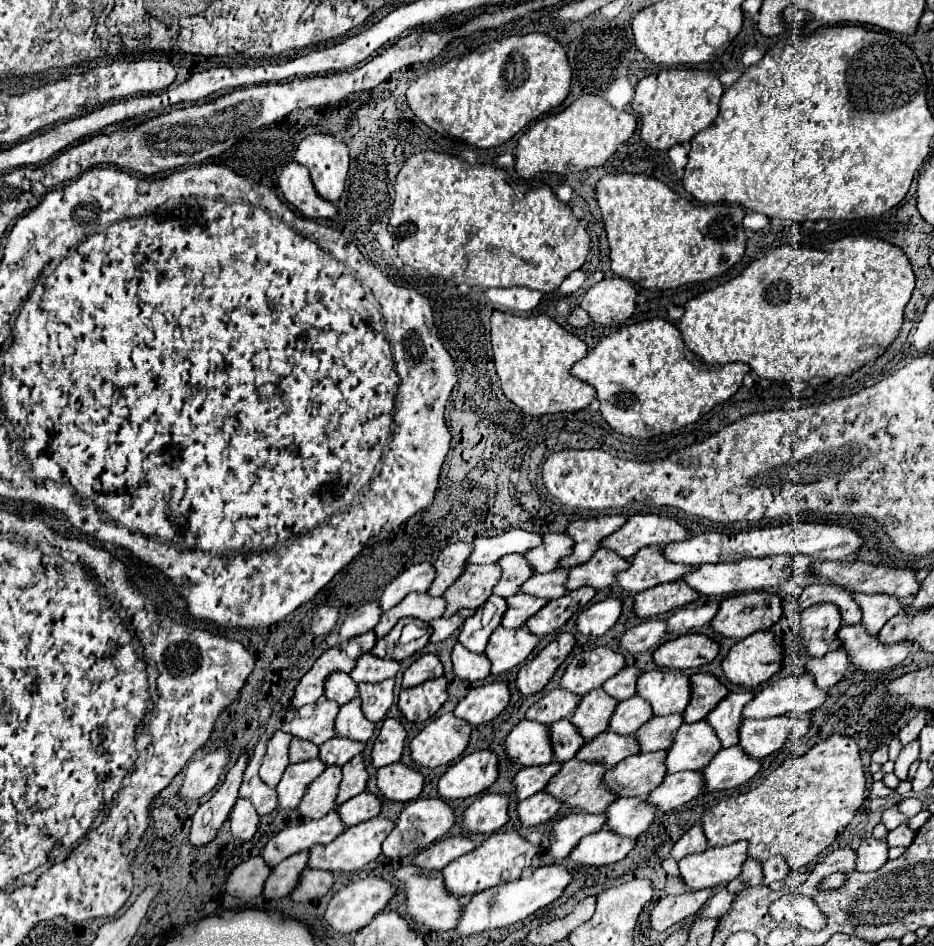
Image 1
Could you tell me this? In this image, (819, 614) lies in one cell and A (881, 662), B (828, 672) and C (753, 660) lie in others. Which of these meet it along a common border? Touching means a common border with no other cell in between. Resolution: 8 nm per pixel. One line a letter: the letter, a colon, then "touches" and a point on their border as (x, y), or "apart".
A: touches (838, 636)
B: touches (825, 654)
C: apart

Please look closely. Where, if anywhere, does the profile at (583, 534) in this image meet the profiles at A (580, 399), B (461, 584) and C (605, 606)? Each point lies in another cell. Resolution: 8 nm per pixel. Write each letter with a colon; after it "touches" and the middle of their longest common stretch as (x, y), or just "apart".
A: apart
B: apart
C: apart

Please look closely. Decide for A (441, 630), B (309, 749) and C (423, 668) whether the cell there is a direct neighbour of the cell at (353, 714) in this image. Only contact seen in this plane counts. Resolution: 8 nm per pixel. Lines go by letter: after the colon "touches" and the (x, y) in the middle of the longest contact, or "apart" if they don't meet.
A: apart
B: apart
C: apart

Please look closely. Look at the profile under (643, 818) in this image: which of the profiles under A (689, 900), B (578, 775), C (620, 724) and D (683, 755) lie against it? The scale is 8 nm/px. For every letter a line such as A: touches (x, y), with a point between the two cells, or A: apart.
A: apart
B: touches (610, 805)
C: apart
D: apart

